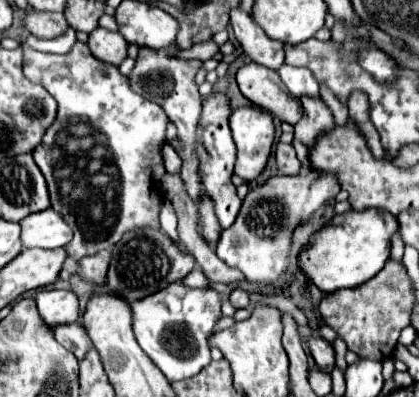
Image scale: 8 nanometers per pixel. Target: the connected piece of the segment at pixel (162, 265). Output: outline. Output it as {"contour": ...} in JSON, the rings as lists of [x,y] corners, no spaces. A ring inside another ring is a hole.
{"contour":[[[151,228],[127,232],[121,242],[115,244],[111,254],[113,256],[107,272],[107,290],[109,294],[115,294],[129,304],[167,288],[171,282],[183,280],[195,268],[193,256],[183,254],[179,246],[175,246],[161,230]]]}

